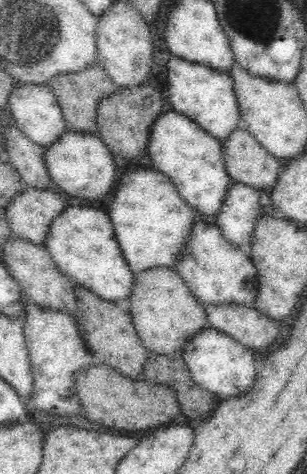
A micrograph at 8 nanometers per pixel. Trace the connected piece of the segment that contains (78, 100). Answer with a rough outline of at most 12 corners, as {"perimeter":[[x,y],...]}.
{"perimeter":[[95,62],[53,77],[67,130],[100,138],[99,101],[119,89]]}

